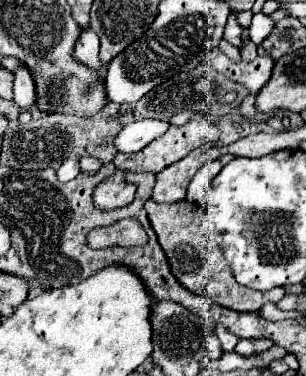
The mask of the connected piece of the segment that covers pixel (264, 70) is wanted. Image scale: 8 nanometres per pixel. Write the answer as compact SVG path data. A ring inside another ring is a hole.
M218 53L212 63L212 67L218 73L246 85L246 89L252 95L256 95L258 89L262 89L262 85L266 85L266 81L270 79L270 73L272 73L272 65L274 65L274 61L268 55L258 55L254 61L244 61L244 59L230 61L224 53Z

